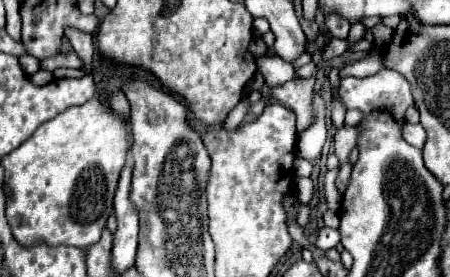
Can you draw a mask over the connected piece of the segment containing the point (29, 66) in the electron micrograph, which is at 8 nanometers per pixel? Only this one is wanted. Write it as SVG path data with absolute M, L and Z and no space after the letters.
M24 54L19 57L19 62L23 71L28 76L33 75L40 70L40 61L29 54Z

